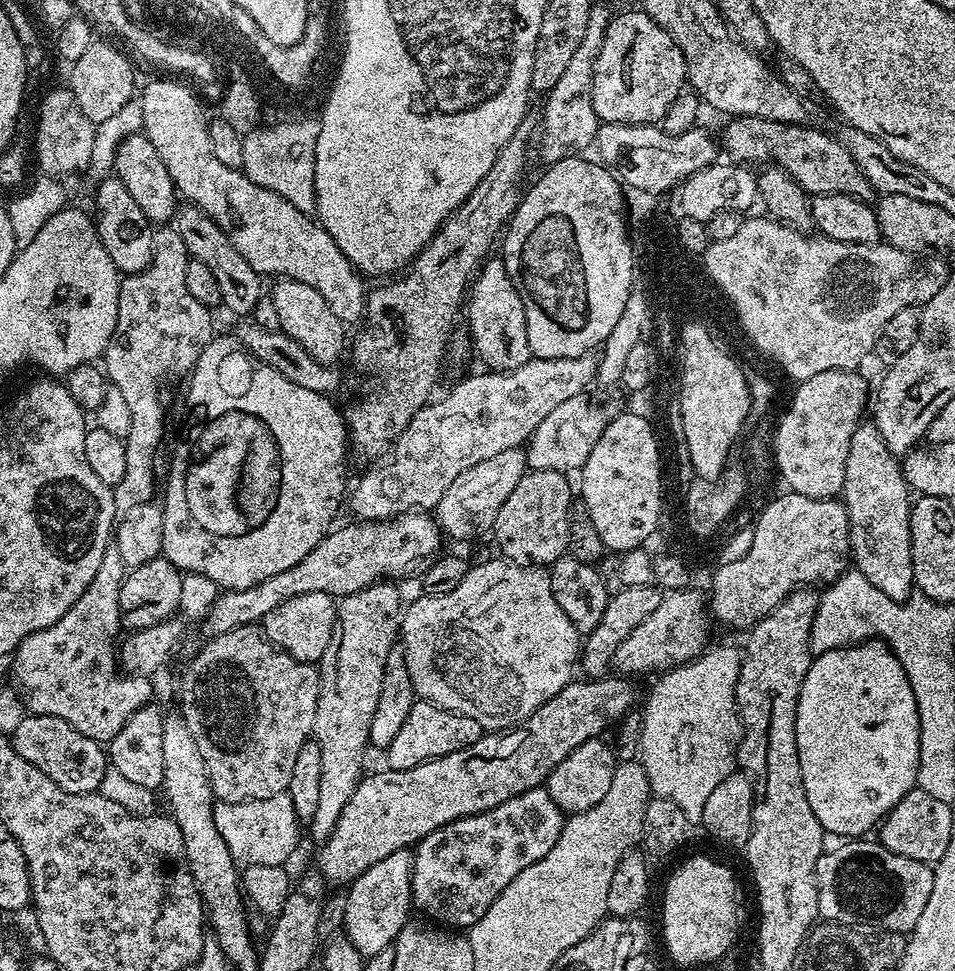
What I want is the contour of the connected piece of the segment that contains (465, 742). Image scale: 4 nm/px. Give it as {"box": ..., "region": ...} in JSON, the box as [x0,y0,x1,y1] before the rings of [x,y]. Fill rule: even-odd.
{"box":[386,699,485,770],"region":[[[417,699],[416,704],[410,706],[406,723],[398,730],[394,742],[390,742],[386,750],[387,767],[391,770],[410,770],[426,760],[454,754],[454,750],[466,750],[466,746],[474,746],[474,742],[478,742],[485,732],[482,725],[474,722],[474,718],[466,718],[466,714],[451,712],[434,706],[428,700]]]}

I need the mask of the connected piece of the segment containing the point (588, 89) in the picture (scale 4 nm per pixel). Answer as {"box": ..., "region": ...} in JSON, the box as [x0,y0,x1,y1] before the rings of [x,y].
{"box":[540,2,613,162],"region":[[[599,2],[593,3],[590,18],[586,18],[586,34],[582,34],[582,42],[574,50],[570,58],[570,66],[558,82],[543,97],[544,117],[540,120],[540,152],[545,156],[545,161],[555,162],[565,160],[568,156],[583,153],[583,148],[593,143],[596,138],[598,121],[594,114],[592,102],[592,78],[594,62],[598,50],[602,46],[602,38],[606,26],[612,21],[613,13],[607,12]]]}

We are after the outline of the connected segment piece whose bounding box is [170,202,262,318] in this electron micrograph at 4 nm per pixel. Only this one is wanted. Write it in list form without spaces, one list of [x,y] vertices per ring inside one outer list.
[[[187,202],[177,207],[170,224],[178,230],[182,242],[186,242],[189,257],[204,263],[209,270],[214,270],[214,278],[220,291],[220,304],[228,307],[236,318],[251,317],[254,306],[262,295],[260,289],[262,276],[254,270],[254,266],[250,266],[250,262],[246,262],[246,258],[242,258],[242,254],[238,254],[238,249],[234,242],[230,242],[230,238],[226,238],[222,226],[218,226],[218,222],[214,222],[214,218],[207,216],[198,206]]]

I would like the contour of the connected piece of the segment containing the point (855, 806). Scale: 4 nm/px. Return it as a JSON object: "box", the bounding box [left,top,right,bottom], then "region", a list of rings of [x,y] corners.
{"box":[796,640,920,838],"region":[[[865,640],[863,644],[850,644],[846,648],[819,653],[813,659],[810,670],[802,682],[796,711],[796,741],[798,742],[798,766],[802,770],[802,786],[806,790],[806,802],[814,810],[814,818],[824,828],[825,833],[832,832],[836,838],[860,838],[877,827],[894,806],[912,788],[917,787],[916,775],[920,765],[920,719],[918,706],[914,702],[914,690],[910,690],[910,678],[902,670],[902,662],[892,653],[892,649],[882,640]]]}

